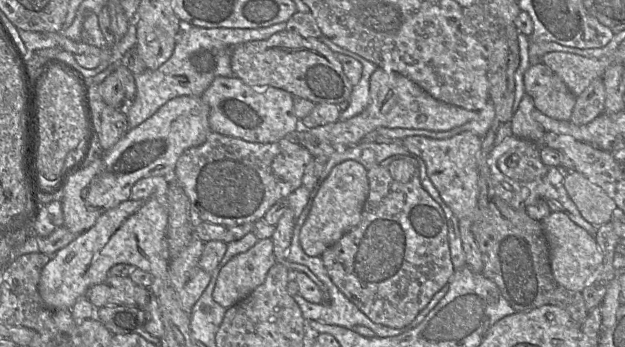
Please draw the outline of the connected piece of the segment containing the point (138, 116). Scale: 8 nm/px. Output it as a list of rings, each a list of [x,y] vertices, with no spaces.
[[[278,23],[268,27],[257,29],[239,28],[203,28],[193,25],[185,25],[179,34],[171,57],[158,69],[145,69],[142,73],[134,75],[136,94],[131,102],[126,104],[128,128],[132,129],[151,117],[156,111],[169,100],[179,96],[201,96],[217,77],[232,77],[231,53],[232,49],[242,43],[265,40],[272,35],[284,31],[286,23]]]

